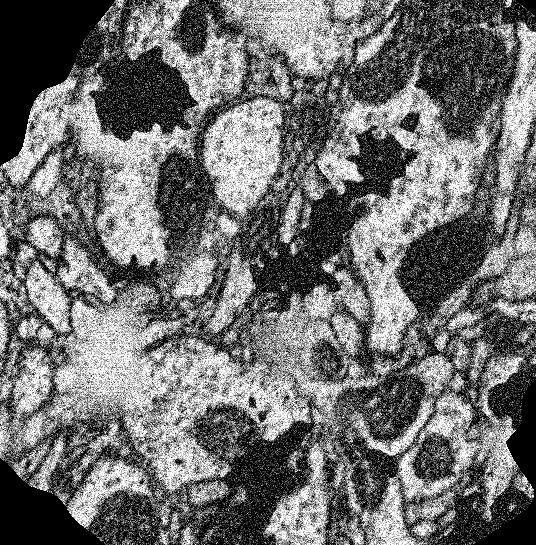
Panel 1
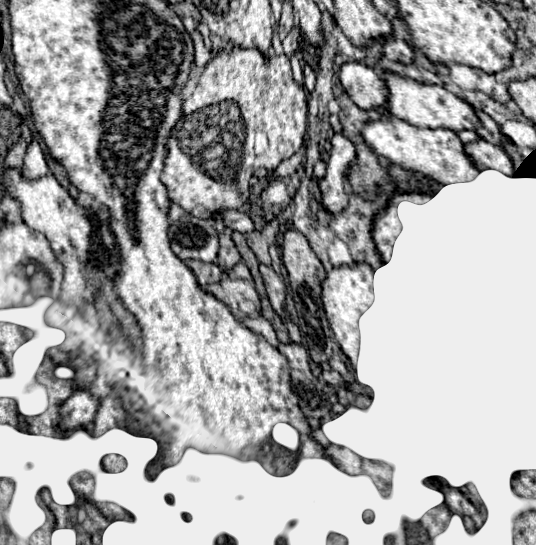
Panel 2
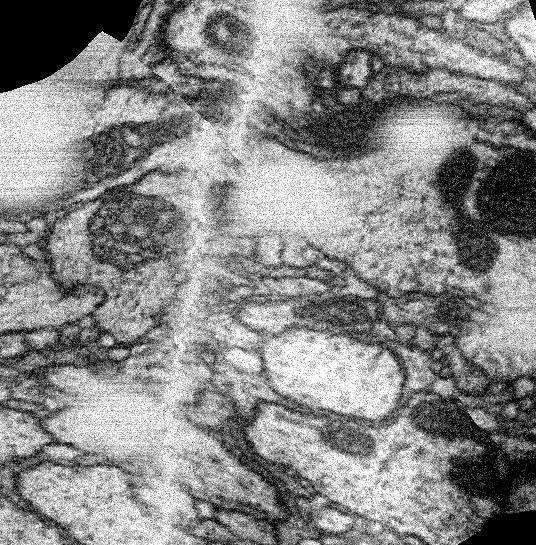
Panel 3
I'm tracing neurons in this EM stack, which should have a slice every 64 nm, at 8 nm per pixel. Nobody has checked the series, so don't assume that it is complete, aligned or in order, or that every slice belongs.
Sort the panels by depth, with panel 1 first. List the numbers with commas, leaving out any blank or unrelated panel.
1, 2, 3

